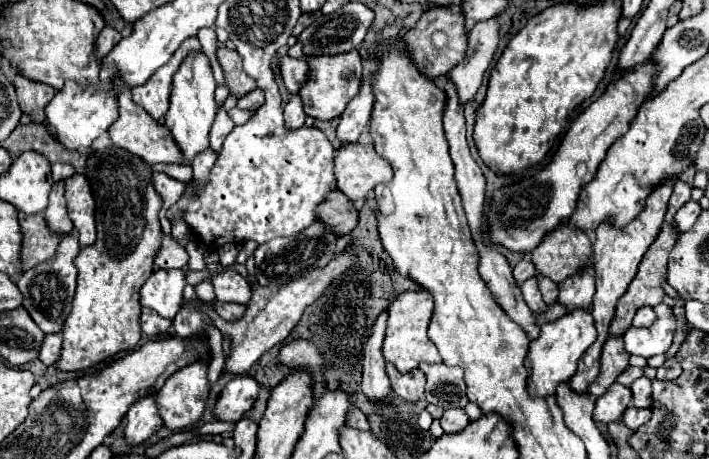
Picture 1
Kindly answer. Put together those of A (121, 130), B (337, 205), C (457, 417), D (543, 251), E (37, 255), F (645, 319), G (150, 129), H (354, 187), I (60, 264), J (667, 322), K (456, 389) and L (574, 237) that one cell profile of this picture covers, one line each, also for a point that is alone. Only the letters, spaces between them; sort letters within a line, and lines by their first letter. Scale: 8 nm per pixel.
A G
B
C
D L
E
F
H
I
J
K

